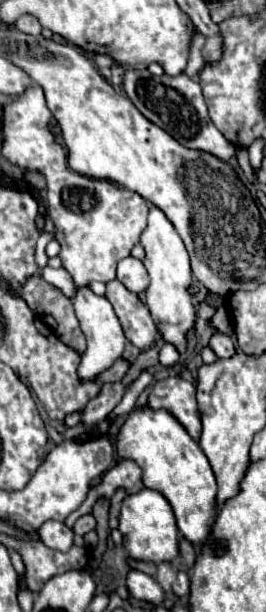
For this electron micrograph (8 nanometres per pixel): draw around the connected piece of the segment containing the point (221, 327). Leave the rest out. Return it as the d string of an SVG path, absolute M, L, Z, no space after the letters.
M219 308L219 310L215 312L211 324L215 326L215 330L219 330L219 332L223 332L223 334L229 334L229 336L233 334L233 328L231 328L231 322L229 322L229 314L227 314L225 308Z

